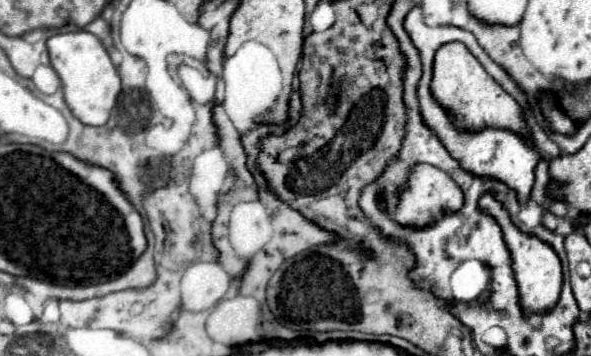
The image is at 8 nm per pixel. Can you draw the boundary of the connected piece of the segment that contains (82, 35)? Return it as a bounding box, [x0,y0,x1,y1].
[48,31,120,125]

